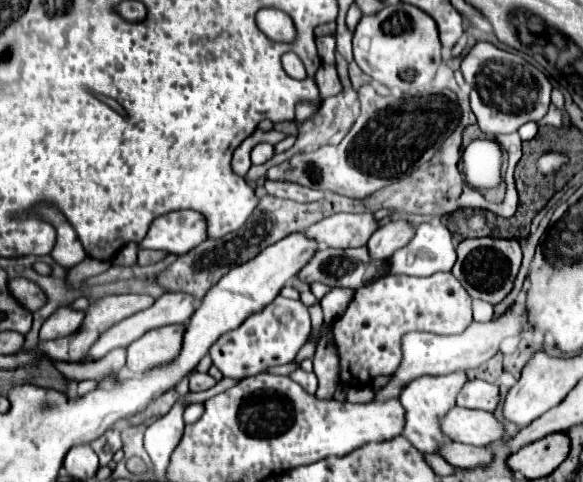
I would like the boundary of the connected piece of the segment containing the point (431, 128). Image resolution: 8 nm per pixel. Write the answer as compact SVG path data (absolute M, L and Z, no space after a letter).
M364 86L358 98L362 112L338 146L322 146L310 154L294 154L280 166L270 168L266 178L296 182L316 190L332 190L348 198L366 198L430 162L462 118L462 108L452 90L422 96L380 96L372 86Z

